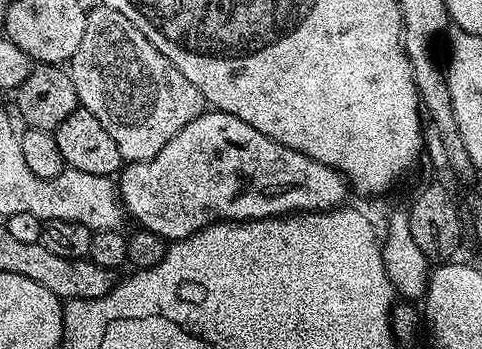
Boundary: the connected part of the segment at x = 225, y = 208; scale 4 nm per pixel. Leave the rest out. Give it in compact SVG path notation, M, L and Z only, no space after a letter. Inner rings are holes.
M205 111L198 119L186 123L186 127L182 127L182 131L178 131L178 135L174 135L174 139L170 139L170 143L166 143L166 147L162 147L162 151L158 151L158 155L154 155L154 159L125 164L118 174L118 192L120 202L124 204L125 214L131 220L133 217L139 228L156 232L164 237L168 243L171 243L194 235L198 230L204 229L207 225L215 225L218 221L264 221L268 217L282 217L294 213L325 213L327 209L339 209L347 202L344 200L347 199L348 193L350 194L350 185L344 174L339 173L337 169L318 163L314 159L262 135L262 131L254 131L254 127L250 127L250 123L246 123L229 113Z

